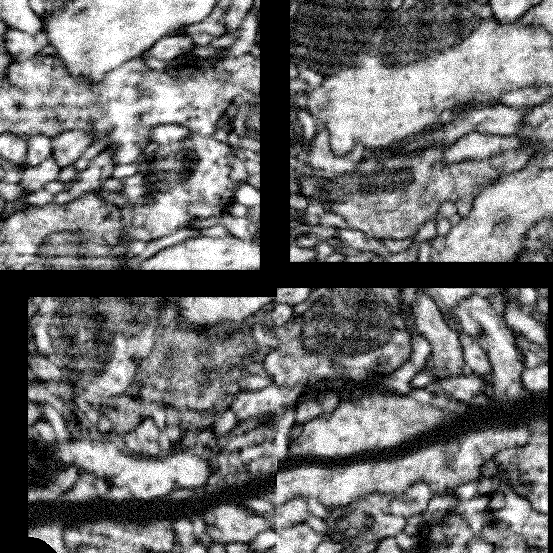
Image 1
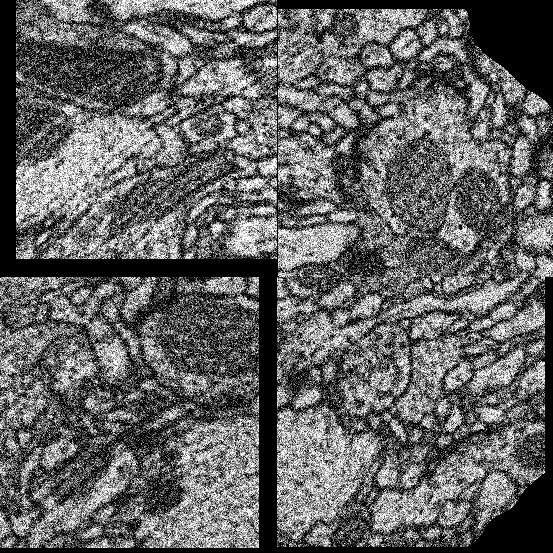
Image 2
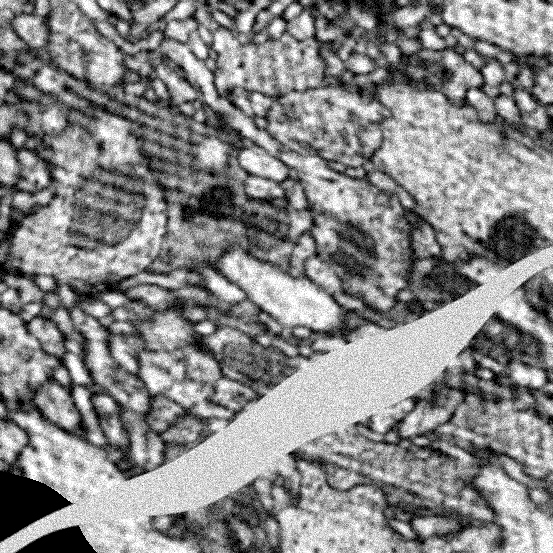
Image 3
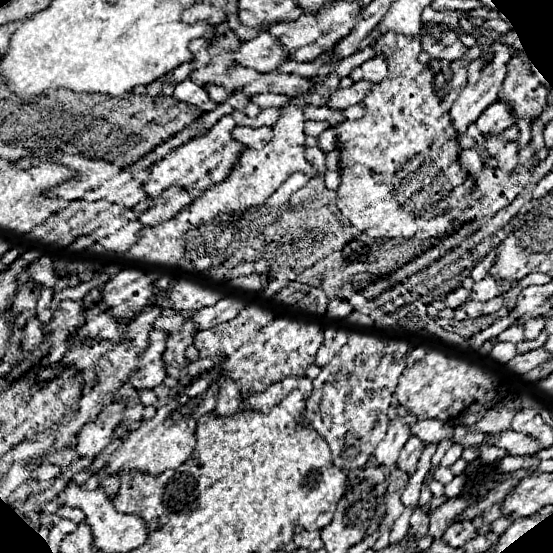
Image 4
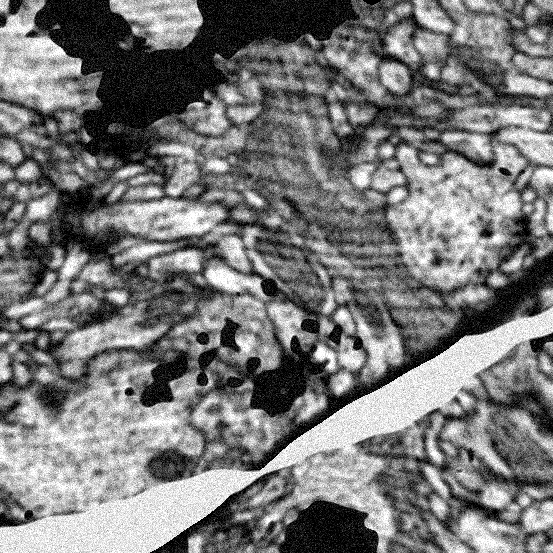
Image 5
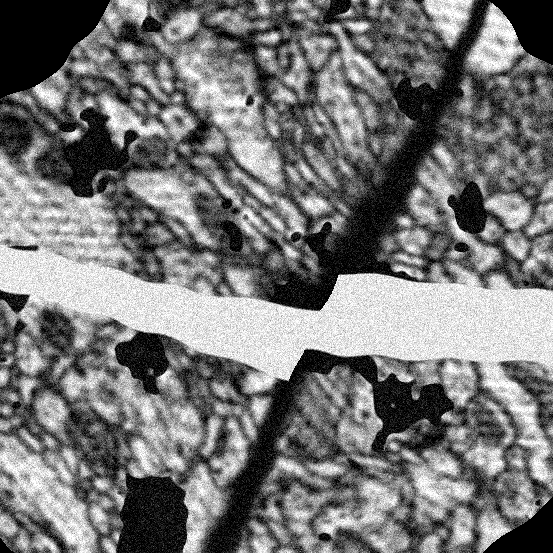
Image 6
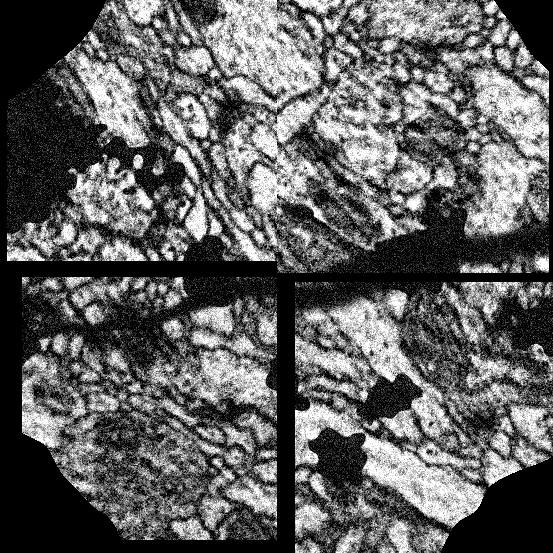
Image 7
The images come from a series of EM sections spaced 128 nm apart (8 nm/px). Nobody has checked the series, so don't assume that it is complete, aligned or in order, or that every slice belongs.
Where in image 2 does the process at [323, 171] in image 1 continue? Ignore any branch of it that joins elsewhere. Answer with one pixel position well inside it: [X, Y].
[173, 154]

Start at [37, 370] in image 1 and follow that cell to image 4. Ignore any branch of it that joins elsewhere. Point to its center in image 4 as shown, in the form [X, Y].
[545, 186]

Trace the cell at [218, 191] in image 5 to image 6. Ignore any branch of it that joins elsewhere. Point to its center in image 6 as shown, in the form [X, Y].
[313, 204]

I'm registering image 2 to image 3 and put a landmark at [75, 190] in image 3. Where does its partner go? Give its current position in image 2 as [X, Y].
[451, 161]

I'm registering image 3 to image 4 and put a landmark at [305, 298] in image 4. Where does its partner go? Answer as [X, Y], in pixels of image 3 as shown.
[257, 224]

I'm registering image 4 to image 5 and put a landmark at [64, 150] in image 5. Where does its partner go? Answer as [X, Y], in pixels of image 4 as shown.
[31, 264]

